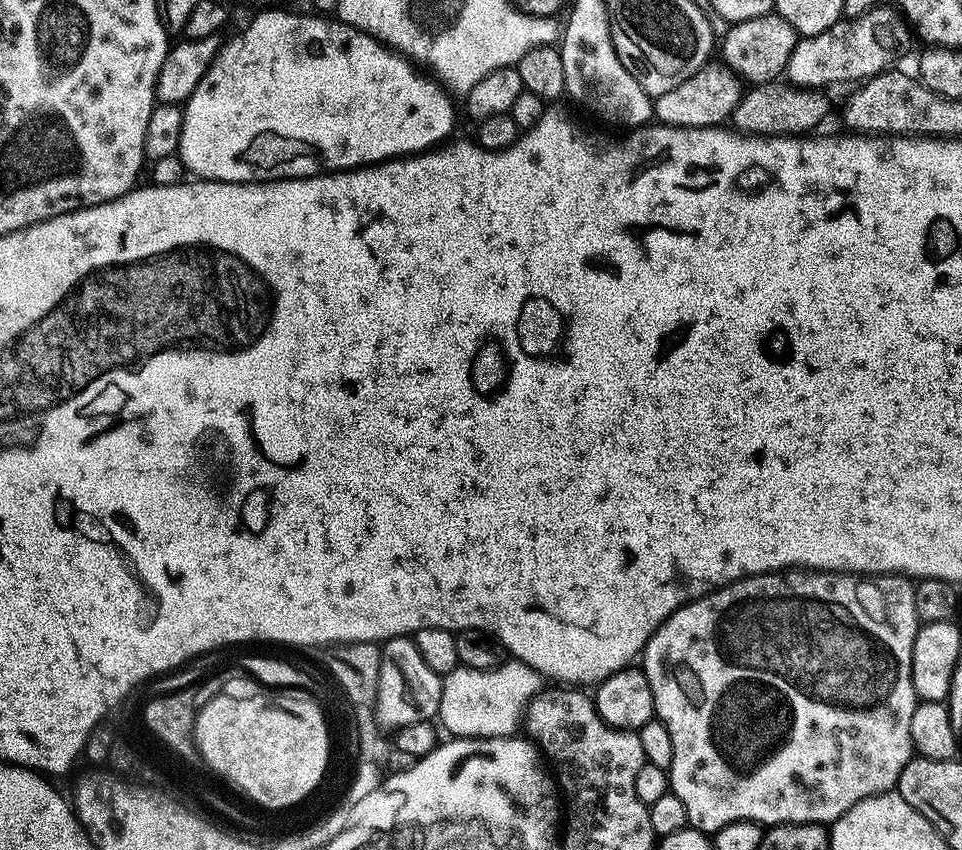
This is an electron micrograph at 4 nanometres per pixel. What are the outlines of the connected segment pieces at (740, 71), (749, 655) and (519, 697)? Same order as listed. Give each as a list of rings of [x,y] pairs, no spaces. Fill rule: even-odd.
[[[771,12],[731,25],[722,38],[721,57],[728,67],[747,83],[753,85],[771,83],[785,73],[788,60],[799,39],[799,33],[784,18]]]
[[[811,570],[766,572],[762,576],[735,580],[733,584],[719,588],[716,592],[707,592],[705,596],[683,604],[674,614],[670,614],[648,640],[642,653],[642,667],[654,694],[655,719],[663,722],[666,730],[670,730],[674,758],[666,771],[670,791],[681,800],[682,806],[686,806],[689,825],[709,834],[743,820],[753,820],[761,826],[828,826],[858,802],[893,791],[899,785],[902,770],[914,758],[910,718],[914,718],[918,703],[912,681],[912,651],[917,627],[914,587],[907,579],[895,574],[879,580],[861,578],[856,574]]]
[[[515,658],[490,669],[458,667],[443,677],[440,685],[439,723],[442,728],[444,723],[447,735],[452,738],[512,736],[515,728],[521,727],[528,704],[541,692],[540,683],[540,673]]]

